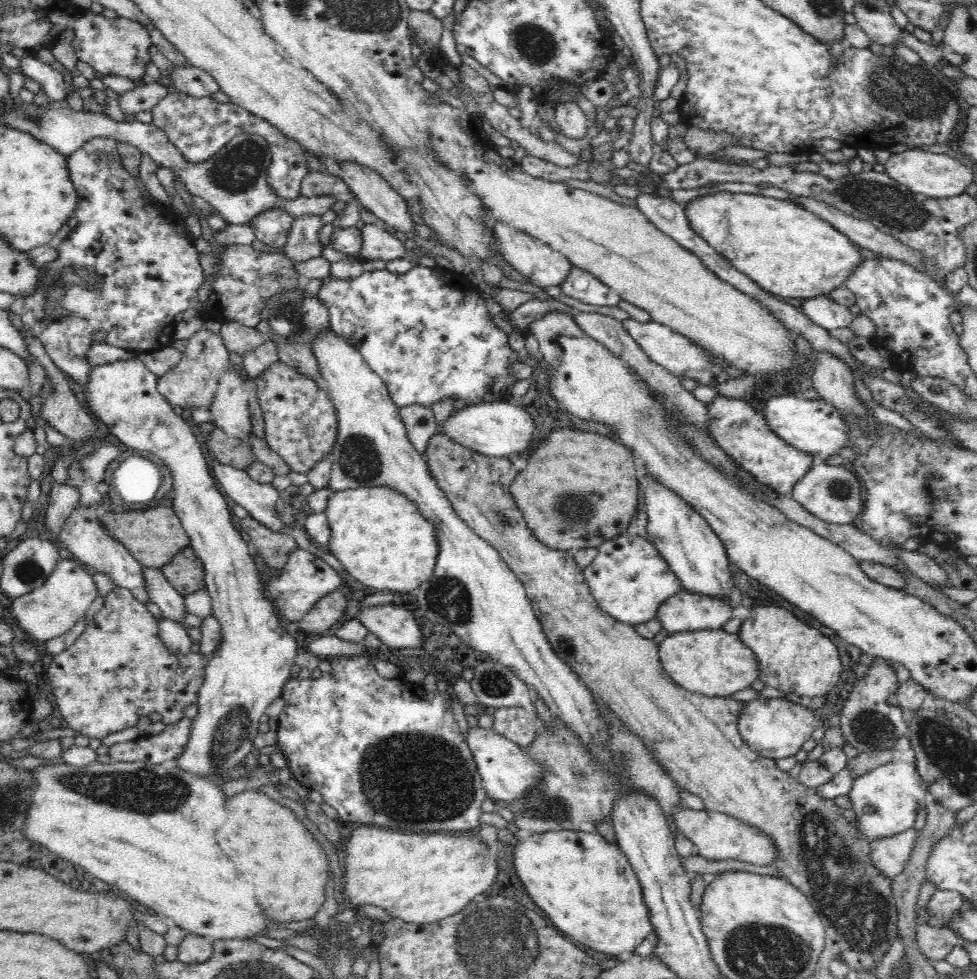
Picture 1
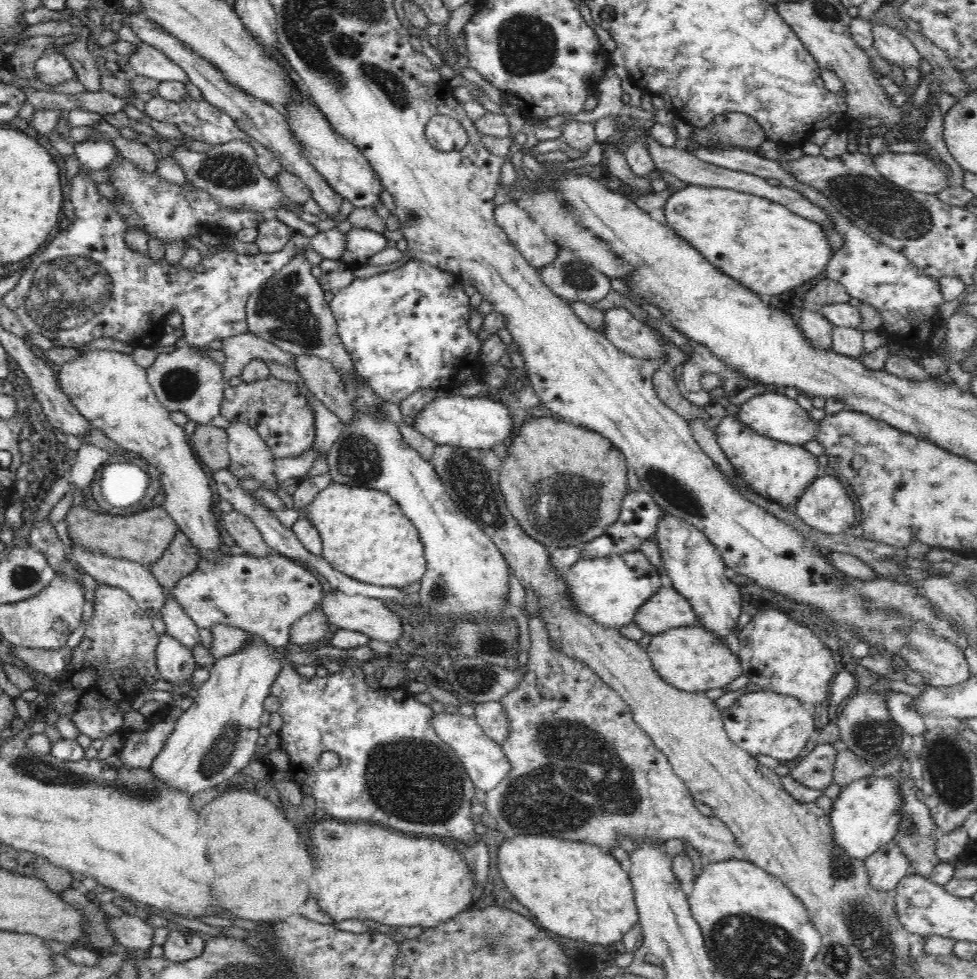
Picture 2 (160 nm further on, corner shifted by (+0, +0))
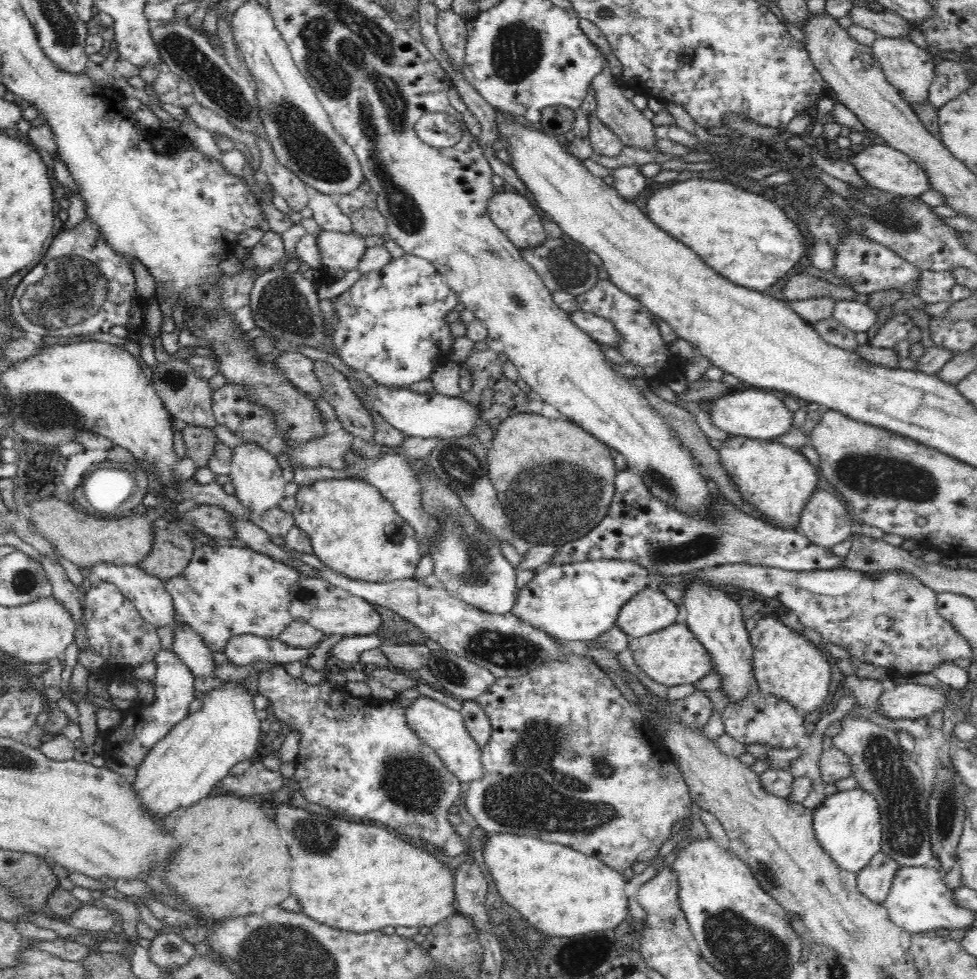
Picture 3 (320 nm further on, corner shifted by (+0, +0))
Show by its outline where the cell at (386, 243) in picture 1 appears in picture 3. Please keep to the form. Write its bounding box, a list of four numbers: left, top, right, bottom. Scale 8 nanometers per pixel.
[317,230,368,282]

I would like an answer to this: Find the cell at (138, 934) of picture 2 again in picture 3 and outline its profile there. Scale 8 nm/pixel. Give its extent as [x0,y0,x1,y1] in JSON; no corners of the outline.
[60,904,114,932]

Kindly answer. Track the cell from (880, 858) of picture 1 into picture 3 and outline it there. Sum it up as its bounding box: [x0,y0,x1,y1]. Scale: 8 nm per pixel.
[858,852,902,904]

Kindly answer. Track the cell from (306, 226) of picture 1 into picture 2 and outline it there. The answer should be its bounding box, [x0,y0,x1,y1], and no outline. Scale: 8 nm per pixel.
[246,249,378,412]

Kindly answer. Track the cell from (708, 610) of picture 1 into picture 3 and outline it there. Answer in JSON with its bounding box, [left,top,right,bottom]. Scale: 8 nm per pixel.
[615,586,678,638]

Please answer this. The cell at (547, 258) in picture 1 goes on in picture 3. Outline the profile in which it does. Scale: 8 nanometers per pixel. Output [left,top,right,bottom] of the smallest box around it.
[488,192,546,249]

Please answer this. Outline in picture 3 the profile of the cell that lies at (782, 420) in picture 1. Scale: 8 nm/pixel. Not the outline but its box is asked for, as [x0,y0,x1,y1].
[705,388,794,440]

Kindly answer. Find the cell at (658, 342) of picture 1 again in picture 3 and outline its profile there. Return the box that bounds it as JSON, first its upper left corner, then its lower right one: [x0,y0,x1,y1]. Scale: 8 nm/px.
[568,309,621,348]

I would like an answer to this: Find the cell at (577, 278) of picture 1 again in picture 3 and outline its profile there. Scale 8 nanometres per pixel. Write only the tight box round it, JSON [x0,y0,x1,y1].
[519,237,599,296]

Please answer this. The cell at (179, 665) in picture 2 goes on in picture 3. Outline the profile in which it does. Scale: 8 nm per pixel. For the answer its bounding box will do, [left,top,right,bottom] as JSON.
[102,650,195,768]

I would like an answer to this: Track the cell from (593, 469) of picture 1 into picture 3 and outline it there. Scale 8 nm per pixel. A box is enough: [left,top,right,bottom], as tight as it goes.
[486,411,618,547]

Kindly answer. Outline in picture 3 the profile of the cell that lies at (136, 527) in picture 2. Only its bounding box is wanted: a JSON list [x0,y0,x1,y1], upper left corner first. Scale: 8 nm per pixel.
[25,497,153,573]

